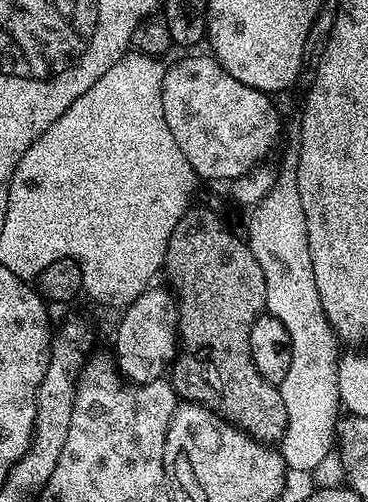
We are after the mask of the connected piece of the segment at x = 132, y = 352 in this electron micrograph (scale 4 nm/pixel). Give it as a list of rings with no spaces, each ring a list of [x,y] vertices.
[[[150,287],[138,295],[137,300],[124,308],[115,333],[115,351],[126,364],[138,365],[154,380],[157,369],[167,366],[176,358],[178,350],[178,306],[174,296],[166,289]]]

